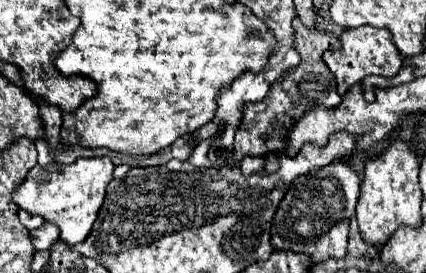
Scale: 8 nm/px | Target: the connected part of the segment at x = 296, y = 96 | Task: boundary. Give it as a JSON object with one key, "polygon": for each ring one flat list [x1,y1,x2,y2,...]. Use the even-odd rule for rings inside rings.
{"polygon":[[300,22,294,24,294,30,298,34,298,38,294,38,294,48,300,54,300,64,296,66,294,72,286,72,282,76,280,84,272,84,272,88,270,88,268,96,262,100,262,104,260,102,246,104,242,124,240,124,240,128,236,132,236,140,234,140,236,152,228,154,228,158,232,158,234,162,240,162,244,156,266,156,270,152,284,150,288,146,288,142,284,142,284,136,278,136,278,124,284,126,284,124,292,122,288,118,300,118,314,106,336,108,342,102,342,98,336,92,336,80,330,76,330,70,322,62,322,54,326,50,338,48,336,46,338,38,332,38,326,32,308,30]]}

